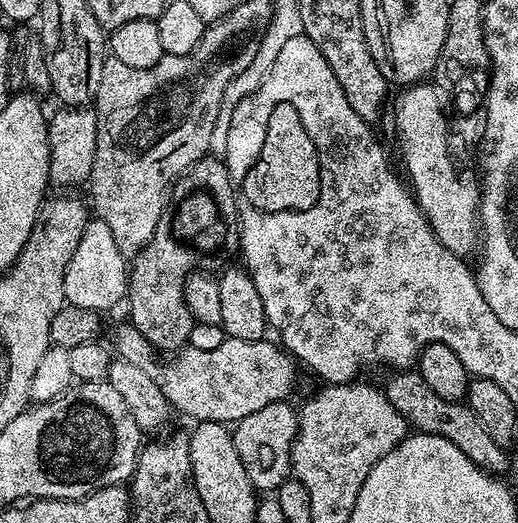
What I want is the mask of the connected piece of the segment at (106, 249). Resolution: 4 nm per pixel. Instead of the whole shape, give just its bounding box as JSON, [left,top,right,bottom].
[64,219,129,313]

